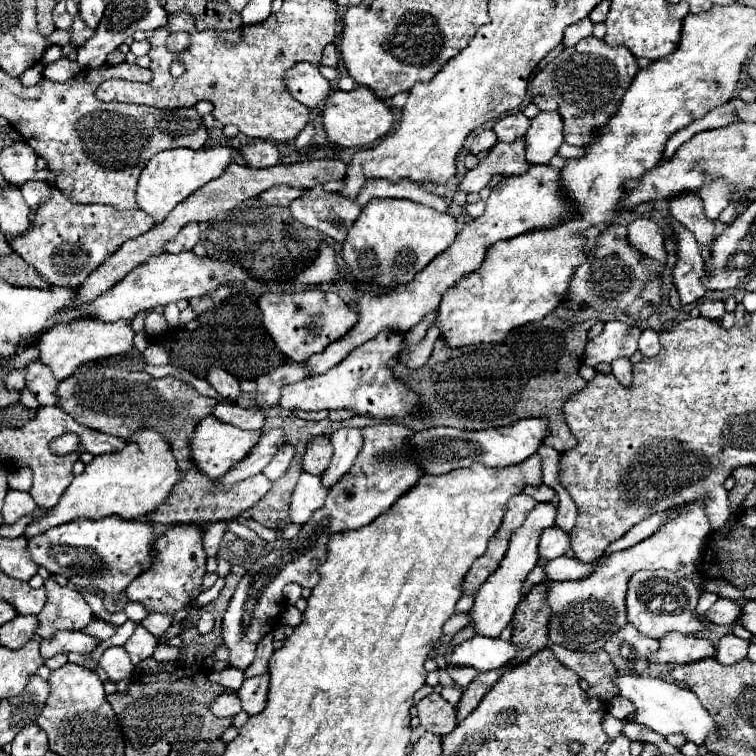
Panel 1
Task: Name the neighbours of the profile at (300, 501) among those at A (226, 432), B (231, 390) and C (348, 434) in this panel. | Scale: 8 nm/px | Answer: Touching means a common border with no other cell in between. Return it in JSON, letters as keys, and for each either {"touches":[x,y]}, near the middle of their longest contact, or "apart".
{"A":"apart","B":"apart","C":{"touches":[322,484]}}

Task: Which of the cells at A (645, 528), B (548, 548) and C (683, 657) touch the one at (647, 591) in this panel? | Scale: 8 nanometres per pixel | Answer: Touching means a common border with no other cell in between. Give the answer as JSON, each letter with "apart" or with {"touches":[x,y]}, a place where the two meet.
{"A":"apart","B":"apart","C":{"touches":[679,632]}}

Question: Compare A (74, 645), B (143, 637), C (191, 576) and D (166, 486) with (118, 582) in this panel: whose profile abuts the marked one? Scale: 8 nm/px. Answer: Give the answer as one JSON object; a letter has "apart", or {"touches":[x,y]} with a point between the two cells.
{"A":"apart","B":"apart","C":{"touches":[147,567]},"D":{"touches":[88,519]}}

